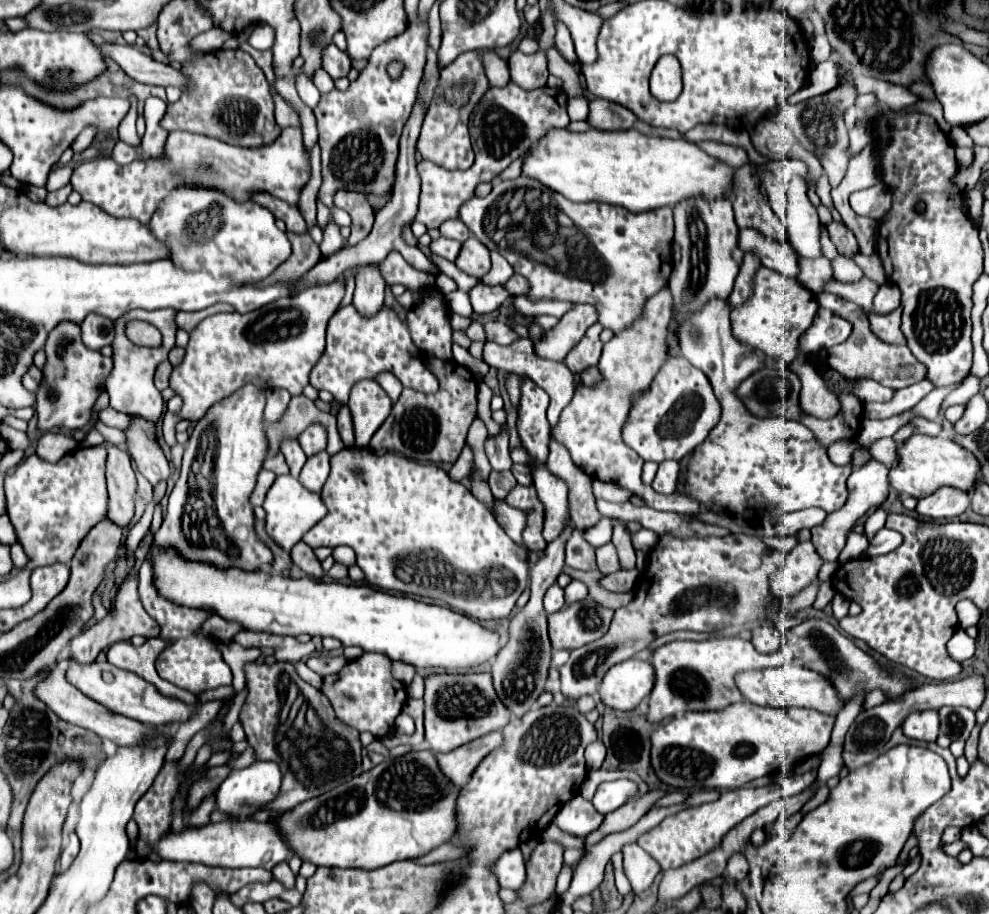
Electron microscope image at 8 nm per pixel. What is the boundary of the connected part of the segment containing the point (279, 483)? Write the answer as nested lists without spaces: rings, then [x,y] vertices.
[[[292,475],[276,477],[274,485],[266,493],[262,507],[266,511],[266,521],[264,521],[266,533],[286,553],[290,553],[290,549],[304,537],[304,533],[312,529],[312,525],[316,525],[316,521],[320,521],[326,515],[326,507],[320,499],[320,493],[308,493],[308,489],[304,489],[300,481]]]

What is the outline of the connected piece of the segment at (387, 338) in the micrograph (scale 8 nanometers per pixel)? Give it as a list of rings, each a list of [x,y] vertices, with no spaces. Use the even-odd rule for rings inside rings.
[[[352,305],[340,307],[328,323],[326,351],[310,373],[310,385],[330,391],[338,403],[346,405],[348,393],[356,381],[374,379],[384,371],[396,375],[404,387],[422,393],[438,391],[438,379],[426,369],[422,351],[412,343],[406,323],[400,321],[392,309],[384,307],[378,315],[366,319]]]

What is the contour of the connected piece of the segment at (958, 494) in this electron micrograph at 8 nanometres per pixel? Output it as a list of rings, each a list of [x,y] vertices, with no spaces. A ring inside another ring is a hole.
[[[940,487],[936,493],[918,501],[916,513],[930,519],[954,519],[970,507],[970,493],[956,487]]]

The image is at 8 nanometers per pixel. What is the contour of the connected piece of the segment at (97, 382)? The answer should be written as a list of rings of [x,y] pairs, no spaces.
[[[60,323],[50,331],[46,347],[48,361],[44,365],[44,381],[36,393],[38,429],[50,431],[52,427],[80,429],[90,421],[96,397],[104,389],[106,375],[112,371],[112,359],[100,351],[92,351],[82,343],[80,327],[76,323]]]

